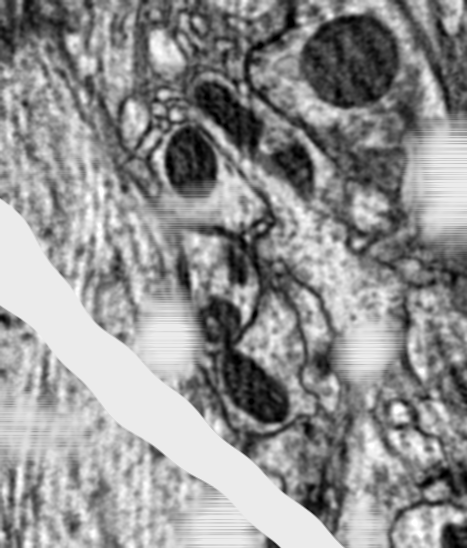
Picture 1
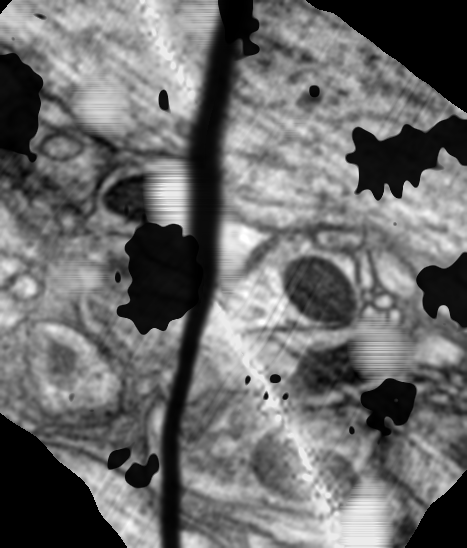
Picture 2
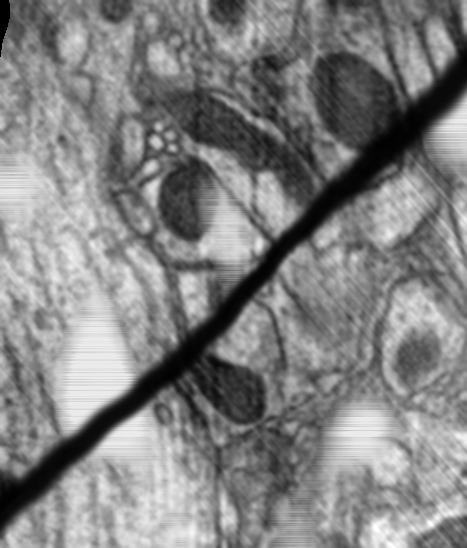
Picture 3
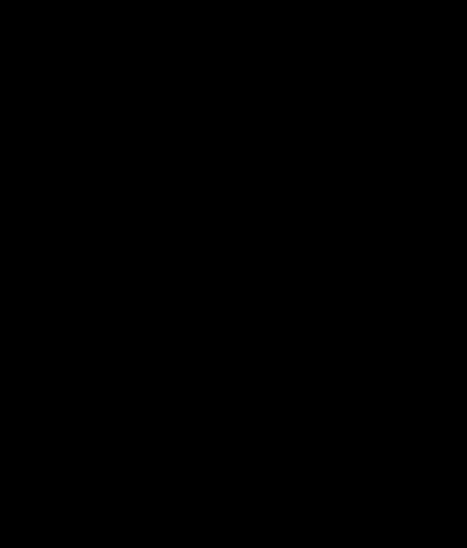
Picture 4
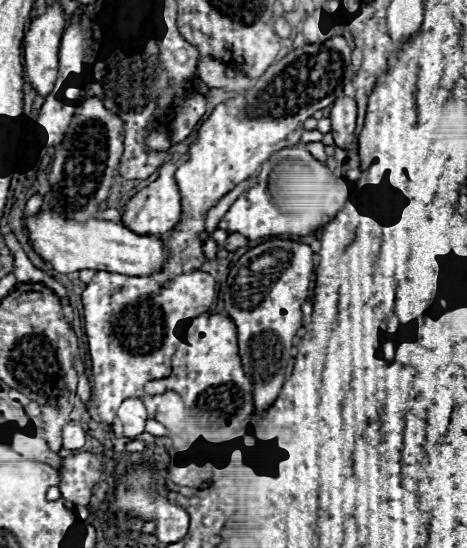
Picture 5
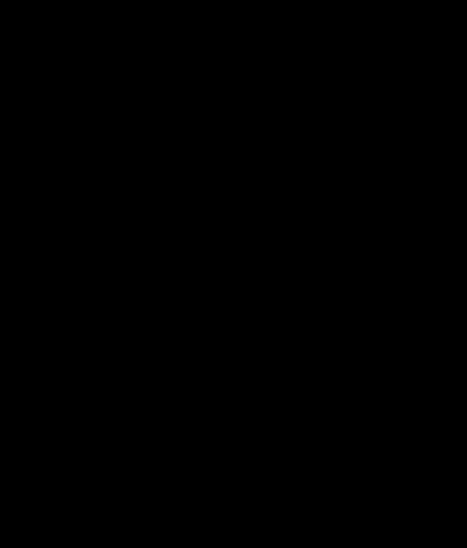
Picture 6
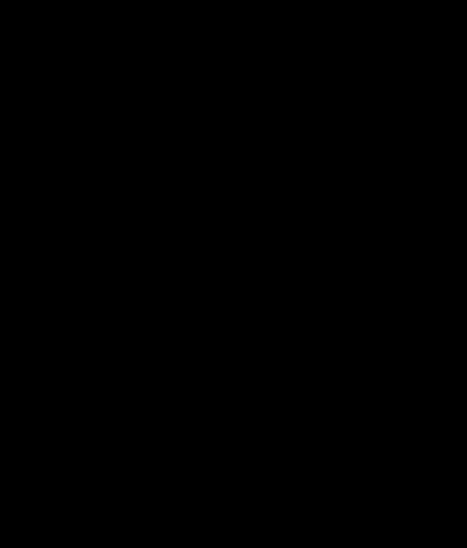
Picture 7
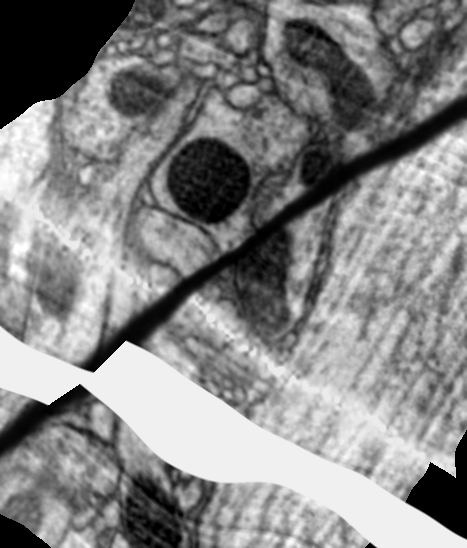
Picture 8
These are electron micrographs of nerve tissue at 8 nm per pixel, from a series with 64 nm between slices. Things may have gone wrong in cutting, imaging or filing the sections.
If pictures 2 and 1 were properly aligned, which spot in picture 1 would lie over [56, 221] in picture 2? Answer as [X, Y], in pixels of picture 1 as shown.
[327, 431]

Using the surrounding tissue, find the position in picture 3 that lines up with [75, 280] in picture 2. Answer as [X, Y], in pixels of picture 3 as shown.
[338, 389]

